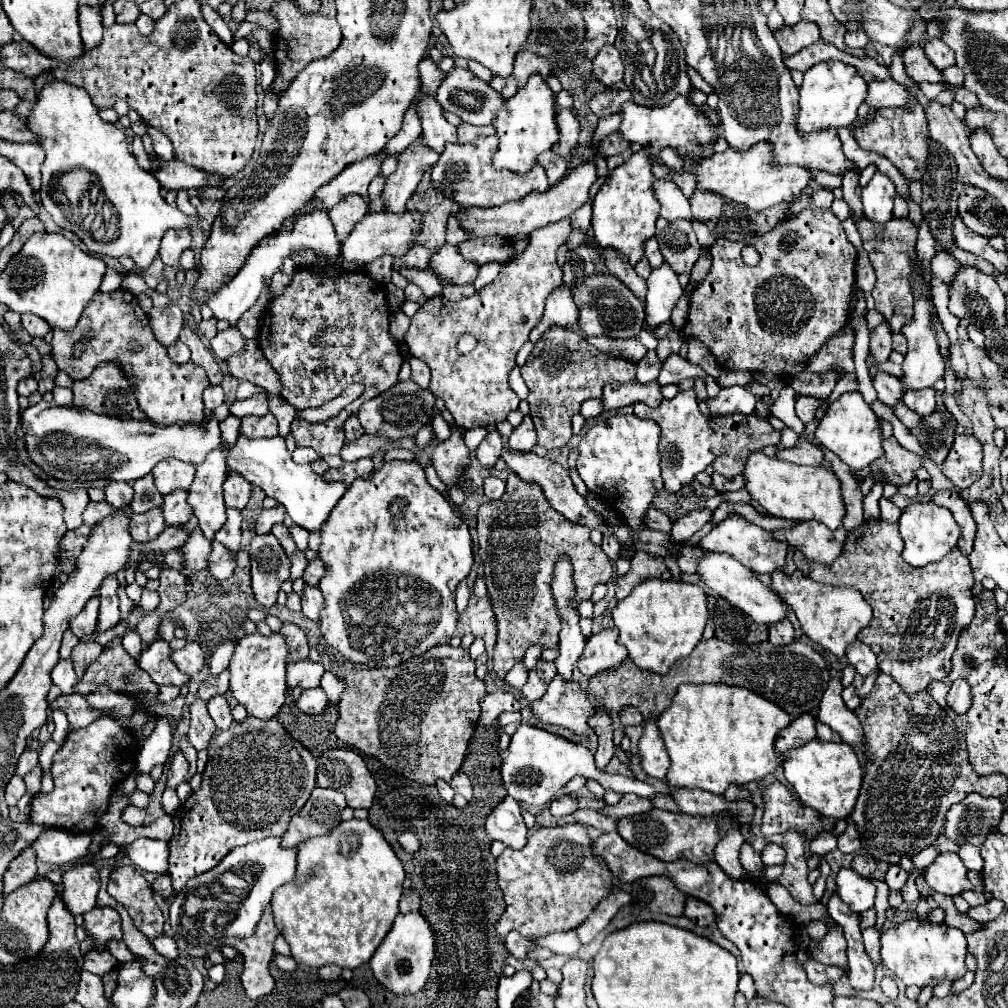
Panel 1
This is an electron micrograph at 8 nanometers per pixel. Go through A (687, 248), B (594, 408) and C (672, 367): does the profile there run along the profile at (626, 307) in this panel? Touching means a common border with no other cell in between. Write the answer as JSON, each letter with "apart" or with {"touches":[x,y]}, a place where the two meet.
{"A":"apart","B":"apart","C":"apart"}

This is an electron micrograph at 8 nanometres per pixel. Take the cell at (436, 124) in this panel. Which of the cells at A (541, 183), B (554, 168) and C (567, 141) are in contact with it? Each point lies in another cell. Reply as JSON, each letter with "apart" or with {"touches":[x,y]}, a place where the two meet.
{"A":{"touches":[447,143]},"B":"apart","C":"apart"}

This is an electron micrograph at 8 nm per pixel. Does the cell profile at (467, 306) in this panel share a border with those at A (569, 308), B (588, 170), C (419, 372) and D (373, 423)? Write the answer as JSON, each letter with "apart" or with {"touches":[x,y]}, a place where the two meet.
{"A":{"touches":[543,310]},"B":{"touches":[547,224]},"C":{"touches":[427,365]},"D":{"touches":[431,392]}}

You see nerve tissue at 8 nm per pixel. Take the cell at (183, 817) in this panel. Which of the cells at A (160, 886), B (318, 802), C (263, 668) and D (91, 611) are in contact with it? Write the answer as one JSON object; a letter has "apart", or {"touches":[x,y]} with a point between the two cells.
{"A":{"touches":[171,882]},"B":{"touches":[297,812]},"C":{"touches":[261,719]},"D":"apart"}

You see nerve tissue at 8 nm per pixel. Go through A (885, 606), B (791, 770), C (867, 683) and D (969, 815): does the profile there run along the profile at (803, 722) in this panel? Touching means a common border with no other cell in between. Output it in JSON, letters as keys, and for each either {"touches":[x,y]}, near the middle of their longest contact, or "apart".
{"A":"apart","B":{"touches":[800,745]},"C":"apart","D":"apart"}

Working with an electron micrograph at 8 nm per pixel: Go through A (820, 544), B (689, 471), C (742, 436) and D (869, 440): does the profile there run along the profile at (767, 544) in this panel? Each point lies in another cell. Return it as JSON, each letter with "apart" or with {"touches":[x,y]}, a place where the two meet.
{"A":{"touches":[779,540]},"B":"apart","C":"apart","D":"apart"}

